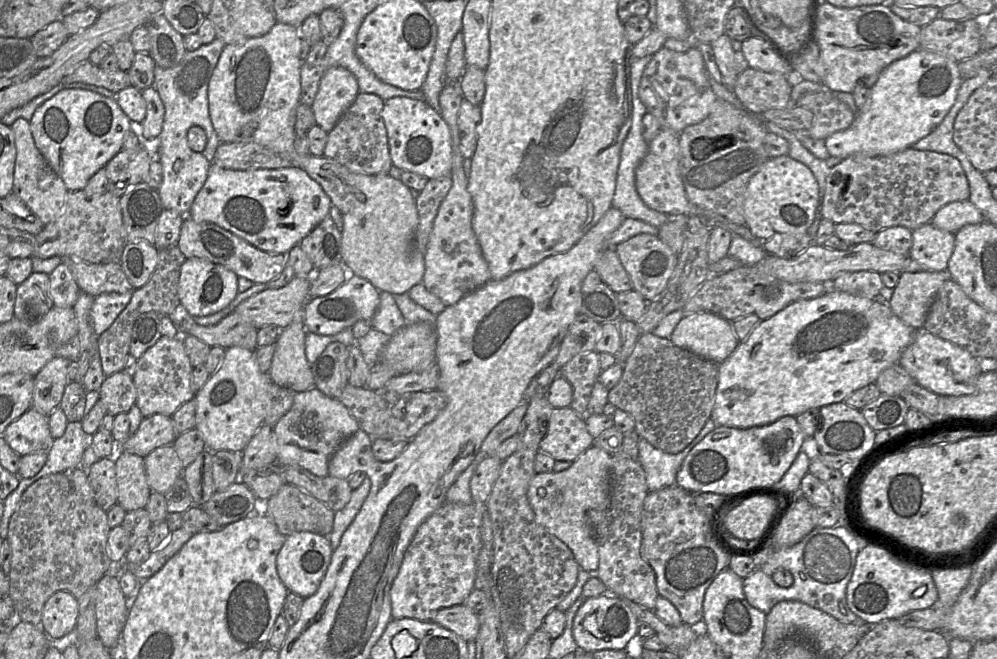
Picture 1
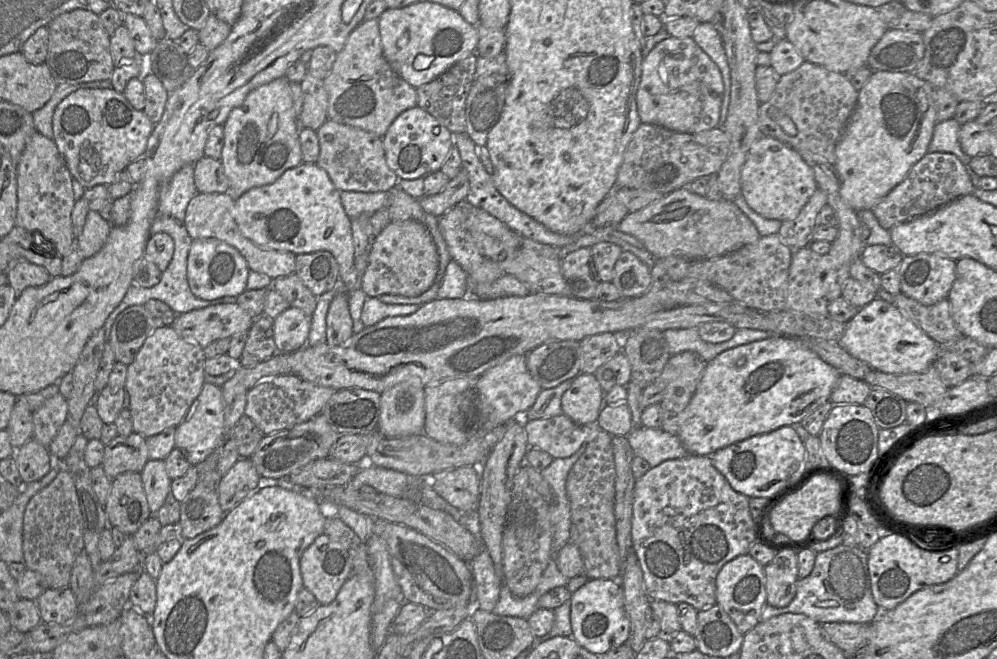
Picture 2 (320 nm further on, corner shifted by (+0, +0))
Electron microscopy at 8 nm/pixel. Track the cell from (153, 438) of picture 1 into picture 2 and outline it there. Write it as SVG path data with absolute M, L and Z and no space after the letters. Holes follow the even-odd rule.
M138 433L116 436L104 448L102 468L110 479L125 472L141 473L148 458L146 438Z

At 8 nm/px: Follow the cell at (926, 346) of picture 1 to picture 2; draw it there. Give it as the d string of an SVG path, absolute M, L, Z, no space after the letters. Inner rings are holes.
M875 298L846 323L839 345L872 369L888 374L923 373L940 354L940 346L894 305Z

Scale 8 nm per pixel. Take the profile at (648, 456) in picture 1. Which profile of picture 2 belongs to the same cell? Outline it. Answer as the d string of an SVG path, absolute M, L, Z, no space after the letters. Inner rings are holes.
M634 427L627 439L635 455L645 459L651 468L666 460L688 455L678 435L671 435L660 428Z

